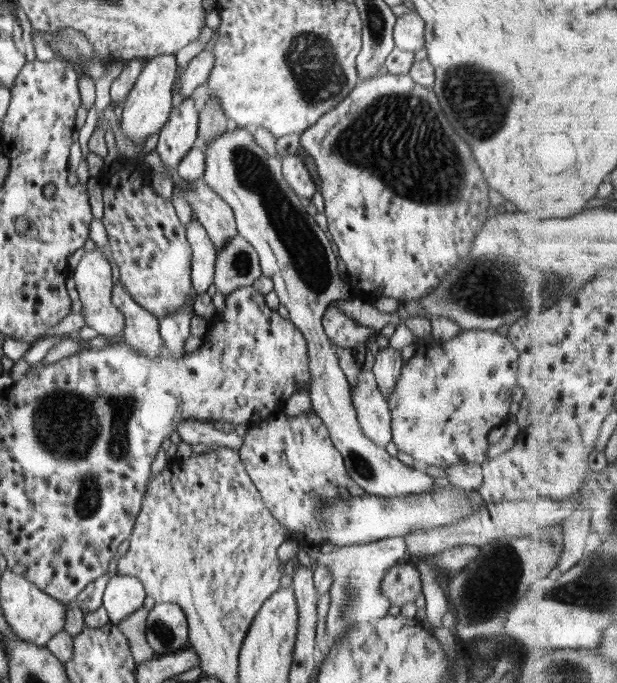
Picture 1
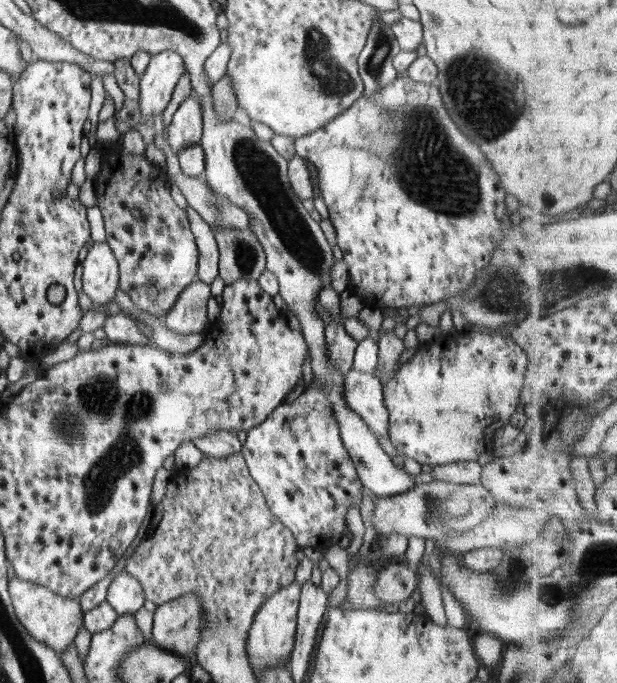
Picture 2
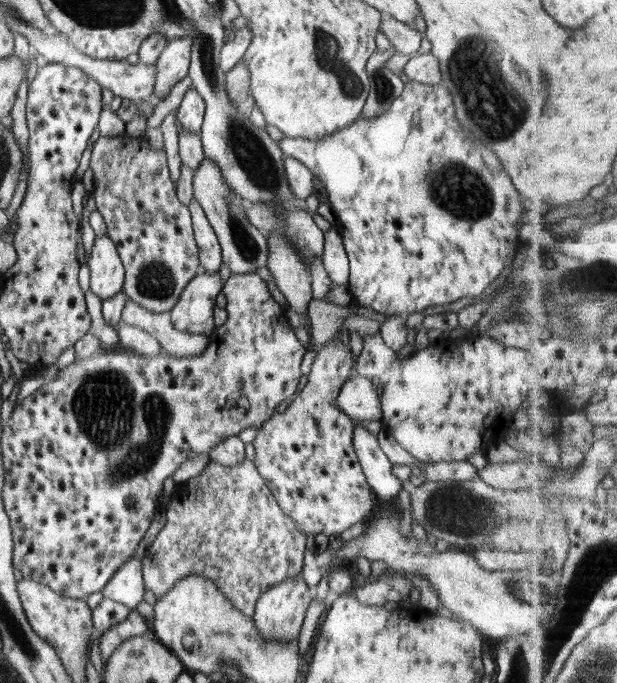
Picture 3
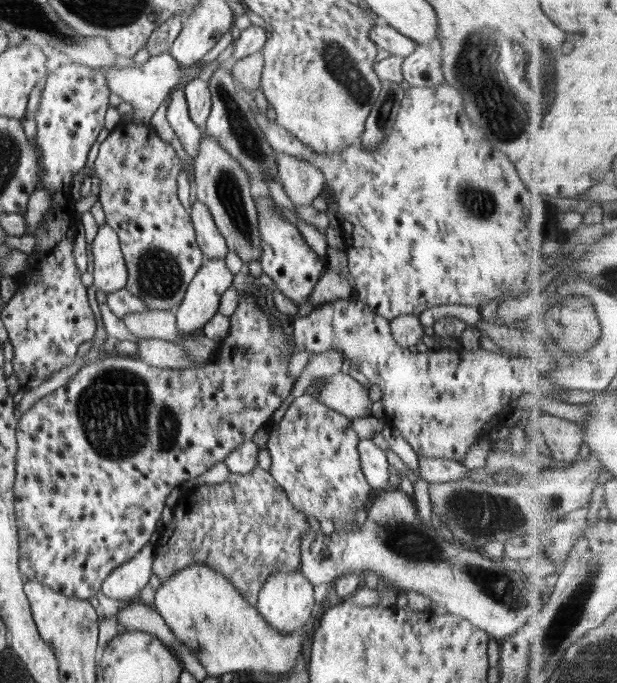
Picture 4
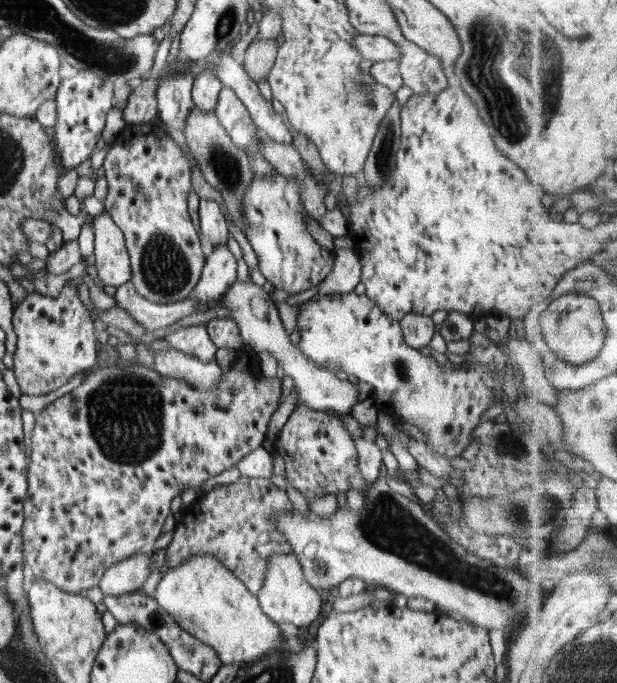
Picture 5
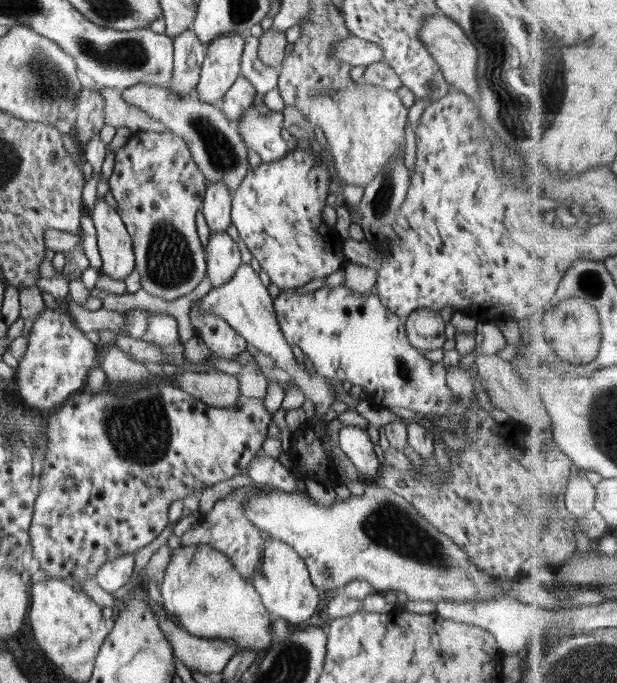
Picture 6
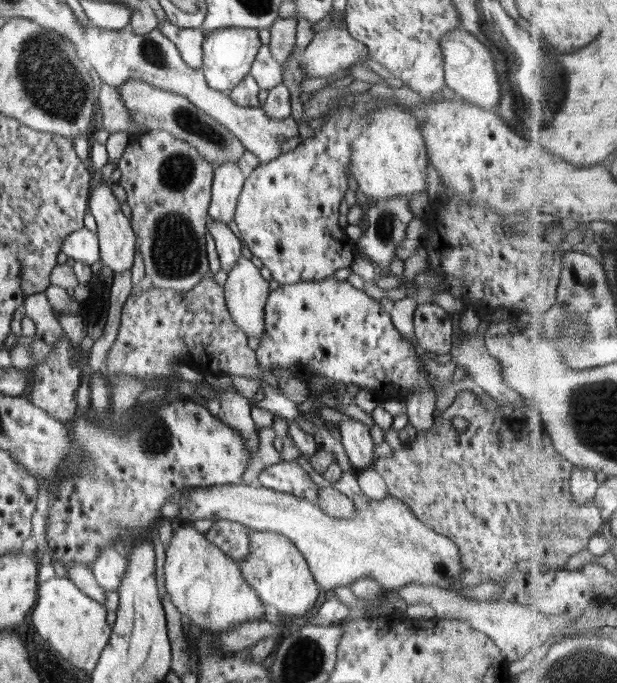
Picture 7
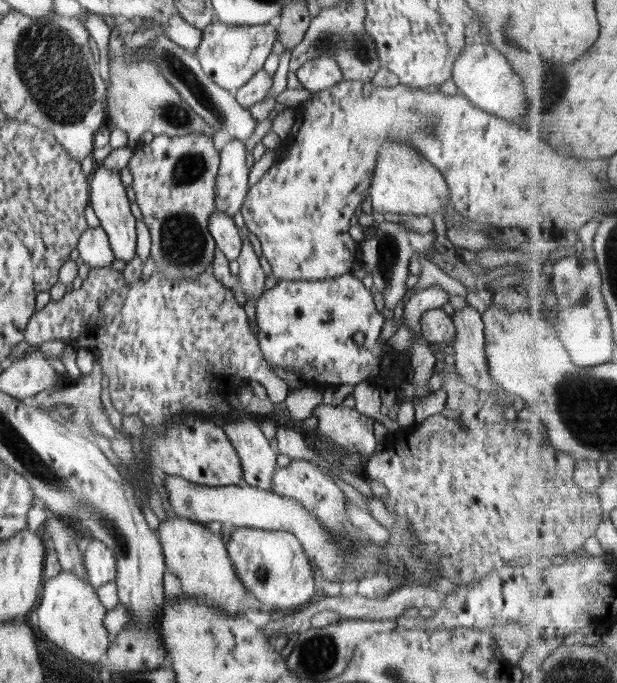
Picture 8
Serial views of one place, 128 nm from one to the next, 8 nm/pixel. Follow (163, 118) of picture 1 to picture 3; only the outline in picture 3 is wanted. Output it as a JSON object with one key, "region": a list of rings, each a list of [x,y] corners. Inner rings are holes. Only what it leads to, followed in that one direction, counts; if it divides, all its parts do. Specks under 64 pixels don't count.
{"region":[[[186,36],[172,40],[162,49],[156,64],[153,94],[158,100],[164,101],[171,92],[173,85],[180,82],[190,70],[190,45],[198,41],[198,36]]]}

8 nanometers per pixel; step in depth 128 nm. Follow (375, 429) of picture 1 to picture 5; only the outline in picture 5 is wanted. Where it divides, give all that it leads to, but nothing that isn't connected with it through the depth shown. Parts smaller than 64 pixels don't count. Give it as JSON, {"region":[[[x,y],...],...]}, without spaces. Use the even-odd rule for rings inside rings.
{"region":[[[236,280],[216,305],[225,306],[230,310],[229,318],[236,321],[240,336],[247,348],[251,348],[251,351],[256,354],[268,350],[274,355],[274,359],[282,366],[285,374],[294,380],[294,386],[302,403],[316,410],[350,415],[352,406],[360,402],[357,384],[352,384],[348,379],[341,380],[332,370],[320,368],[314,361],[306,358],[303,350],[293,346],[289,332],[285,330],[280,320],[275,302],[271,300],[270,293],[262,289],[262,286],[254,282]]]}

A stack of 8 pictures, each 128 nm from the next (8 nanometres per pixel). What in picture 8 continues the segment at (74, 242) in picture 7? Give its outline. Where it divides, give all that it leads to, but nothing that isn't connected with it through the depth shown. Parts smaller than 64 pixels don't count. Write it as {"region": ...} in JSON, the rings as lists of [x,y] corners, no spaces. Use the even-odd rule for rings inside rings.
{"region":[[[101,226],[99,228],[88,227],[80,235],[76,250],[78,250],[78,256],[91,267],[110,266],[114,260],[114,254],[112,254],[112,248],[110,248],[110,242],[108,242],[108,235],[104,233]]]}

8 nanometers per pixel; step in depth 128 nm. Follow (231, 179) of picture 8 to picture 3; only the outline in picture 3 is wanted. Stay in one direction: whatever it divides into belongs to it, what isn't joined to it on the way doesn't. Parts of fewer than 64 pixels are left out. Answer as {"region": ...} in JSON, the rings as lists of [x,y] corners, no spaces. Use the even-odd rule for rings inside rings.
{"region":[[[192,200],[188,205],[191,214],[191,226],[197,247],[199,248],[199,258],[201,271],[214,274],[219,272],[222,264],[222,250],[219,240],[206,218],[206,214],[200,203]]]}

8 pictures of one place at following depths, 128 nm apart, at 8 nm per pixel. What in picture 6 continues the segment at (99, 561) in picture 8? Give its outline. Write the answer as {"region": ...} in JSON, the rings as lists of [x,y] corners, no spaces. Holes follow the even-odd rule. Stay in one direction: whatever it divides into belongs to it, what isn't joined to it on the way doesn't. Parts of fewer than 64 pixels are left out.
{"region":[[[124,554],[115,560],[105,563],[95,576],[95,580],[108,593],[114,593],[122,588],[128,589],[137,577],[134,573],[135,556]]]}

